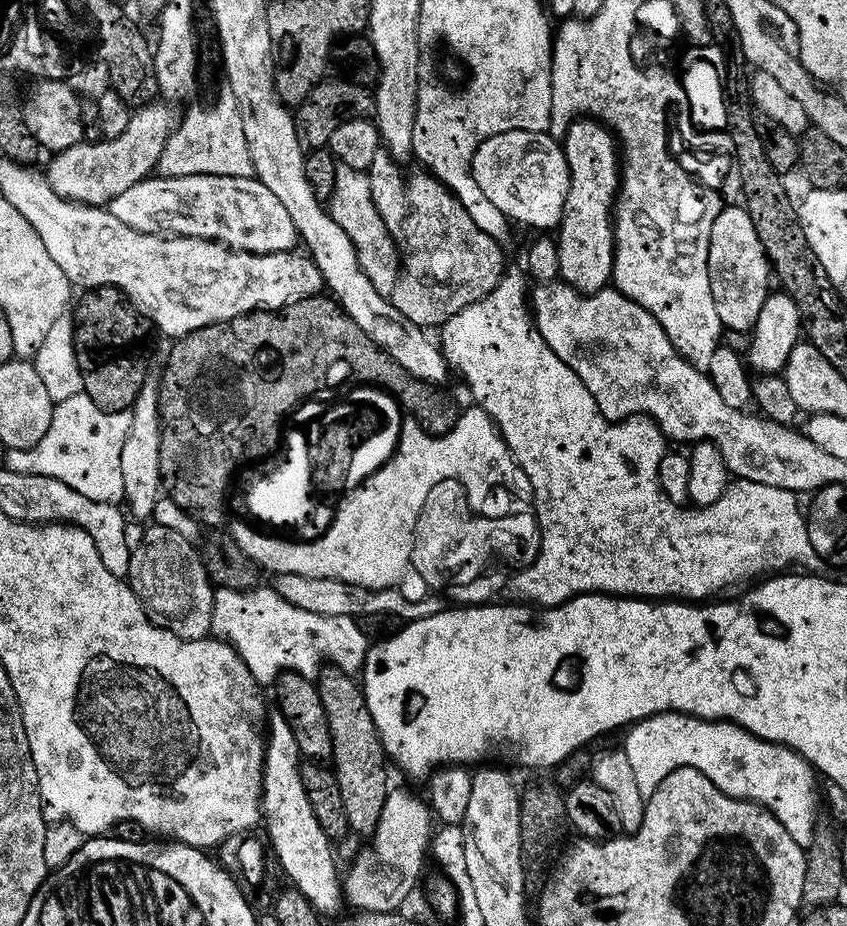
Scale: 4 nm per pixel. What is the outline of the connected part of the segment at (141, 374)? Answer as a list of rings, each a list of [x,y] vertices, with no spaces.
[[[117,288],[84,290],[79,296],[75,301],[76,309],[75,304],[71,309],[70,319],[72,345],[84,383],[83,395],[89,396],[99,408],[108,412],[131,409],[138,398],[138,390],[142,390],[149,379],[147,344],[150,325]]]

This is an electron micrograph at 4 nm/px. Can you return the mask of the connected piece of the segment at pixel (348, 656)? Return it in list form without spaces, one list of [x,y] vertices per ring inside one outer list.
[[[257,586],[251,590],[220,588],[217,593],[212,604],[211,635],[235,648],[257,685],[271,685],[284,672],[315,677],[321,671],[323,660],[333,660],[336,663],[333,665],[345,674],[356,674],[359,668],[361,671],[370,640],[352,625],[355,623],[310,614],[310,610],[302,610],[286,602],[275,587]]]

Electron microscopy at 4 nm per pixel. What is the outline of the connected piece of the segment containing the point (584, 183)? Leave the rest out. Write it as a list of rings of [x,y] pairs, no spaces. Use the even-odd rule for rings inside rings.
[[[579,118],[570,125],[562,139],[564,157],[568,163],[570,181],[568,185],[567,211],[560,224],[560,236],[556,240],[559,279],[581,294],[599,292],[612,279],[612,263],[616,261],[617,241],[612,240],[614,232],[614,201],[622,179],[622,156],[618,151],[618,141],[605,125],[592,118]]]

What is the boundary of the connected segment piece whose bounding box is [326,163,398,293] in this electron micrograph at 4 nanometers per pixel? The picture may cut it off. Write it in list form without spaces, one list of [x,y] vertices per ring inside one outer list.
[[[337,163],[334,190],[326,207],[332,220],[338,222],[342,230],[346,230],[350,242],[356,248],[358,262],[370,278],[370,282],[379,292],[387,293],[396,283],[398,275],[398,247],[390,233],[387,232],[379,211],[371,200],[367,175],[345,164]]]

